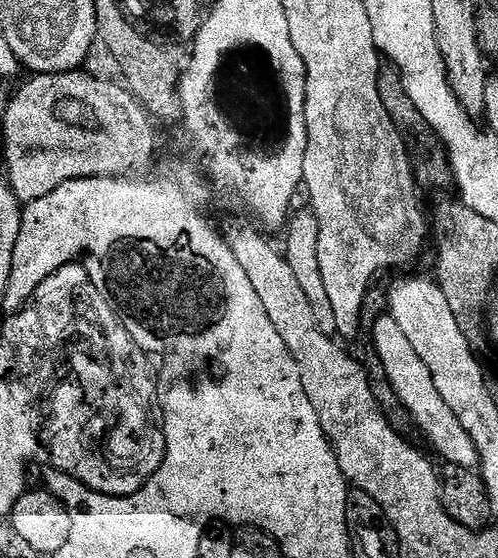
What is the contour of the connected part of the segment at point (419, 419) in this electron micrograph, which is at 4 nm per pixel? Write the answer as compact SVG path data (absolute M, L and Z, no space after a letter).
M382 316L373 326L373 350L381 361L381 370L393 389L393 394L405 405L407 413L413 417L415 425L421 429L421 434L433 445L433 450L450 466L462 466L468 470L477 470L479 455L471 436L459 424L455 412L447 408L443 396L435 392L435 380L431 380L431 372L423 359L415 352L415 347L407 341L407 336L399 329L399 324L388 316Z

